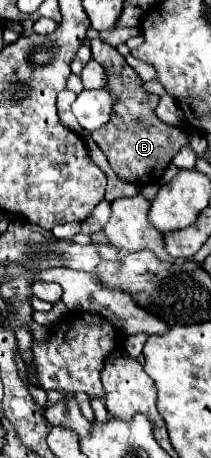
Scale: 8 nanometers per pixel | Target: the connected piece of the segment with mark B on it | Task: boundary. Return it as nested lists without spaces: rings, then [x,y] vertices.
[[[94,38],[92,58],[98,60],[108,70],[108,86],[118,98],[112,120],[106,126],[100,126],[98,130],[92,132],[94,142],[106,154],[118,178],[138,186],[144,186],[146,182],[156,184],[166,166],[170,164],[170,160],[176,156],[176,152],[184,144],[188,144],[188,132],[182,128],[168,126],[156,118],[154,110],[158,104],[158,94],[144,90],[144,82],[140,80],[140,76],[128,66],[124,56],[120,56],[114,46],[110,46],[100,38]]]

